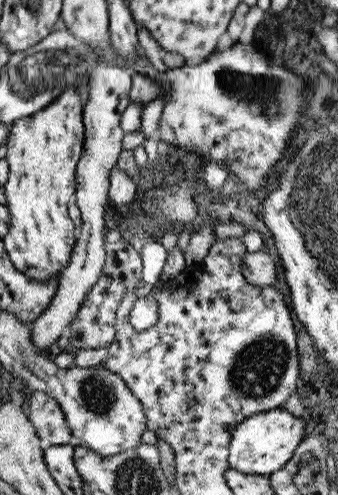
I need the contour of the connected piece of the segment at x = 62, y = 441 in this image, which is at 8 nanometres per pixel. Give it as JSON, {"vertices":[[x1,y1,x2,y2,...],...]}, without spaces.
{"vertices":[[31,391,24,404,42,451,48,446,68,445,73,442,64,415,52,397,45,392]]}

